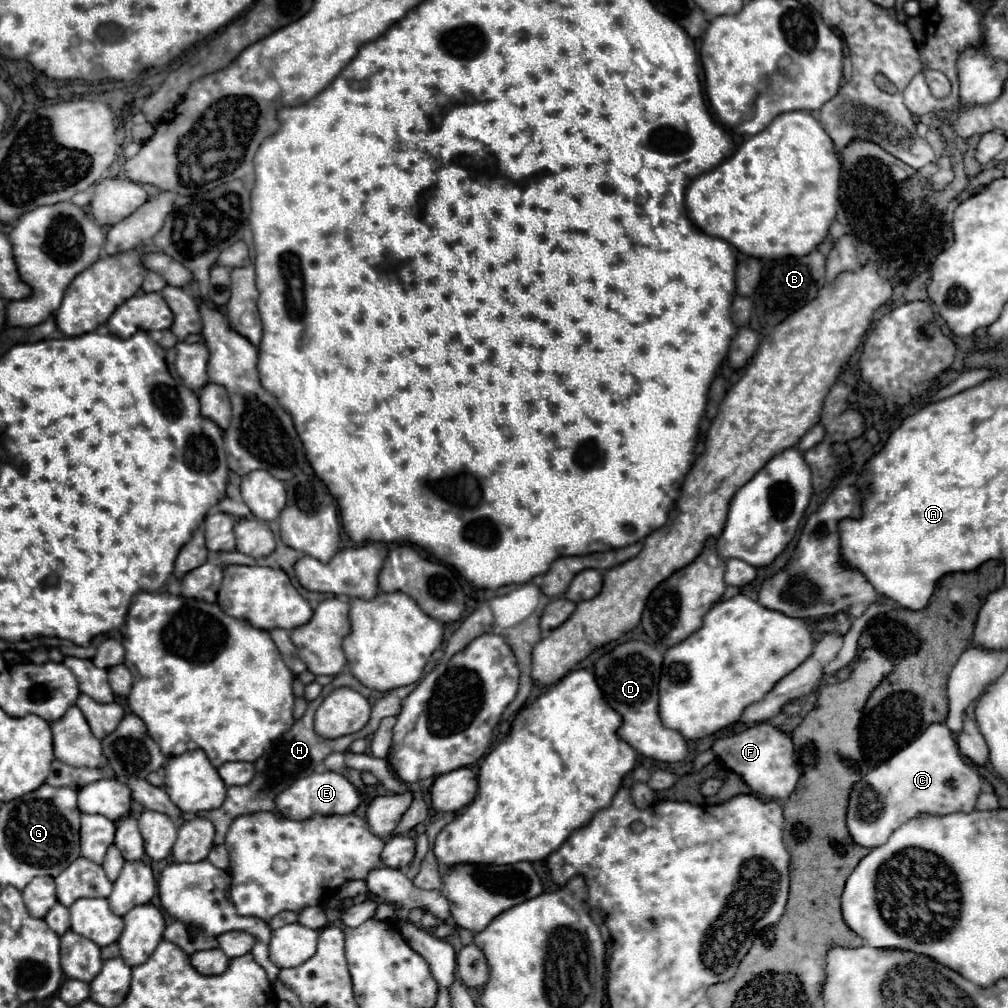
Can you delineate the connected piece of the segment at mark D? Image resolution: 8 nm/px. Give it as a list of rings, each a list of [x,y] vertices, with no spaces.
[[[631,640],[621,642],[611,652],[603,654],[593,664],[593,672],[605,696],[605,702],[623,718],[617,736],[647,758],[661,762],[679,762],[689,754],[687,740],[677,730],[665,728],[657,712],[657,684],[661,674],[661,662],[663,652],[657,646],[643,640]]]

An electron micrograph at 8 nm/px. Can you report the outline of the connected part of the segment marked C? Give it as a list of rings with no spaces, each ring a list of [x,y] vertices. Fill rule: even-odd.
[[[931,724],[915,742],[867,772],[853,786],[846,814],[847,828],[859,846],[875,848],[885,844],[899,826],[921,812],[971,812],[979,790],[981,778],[977,770],[961,758],[951,730],[945,724]]]

